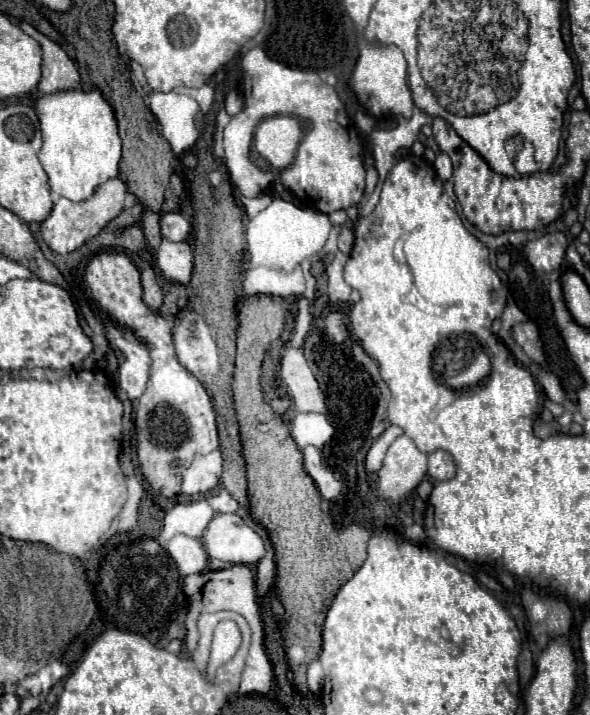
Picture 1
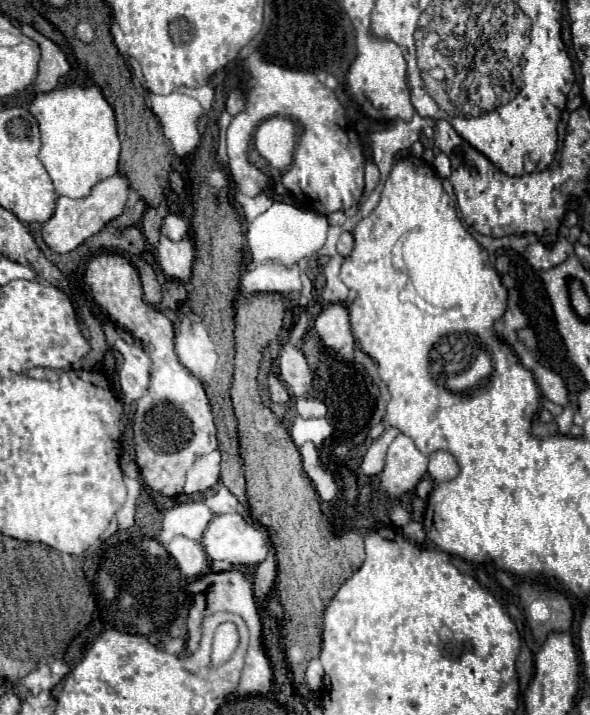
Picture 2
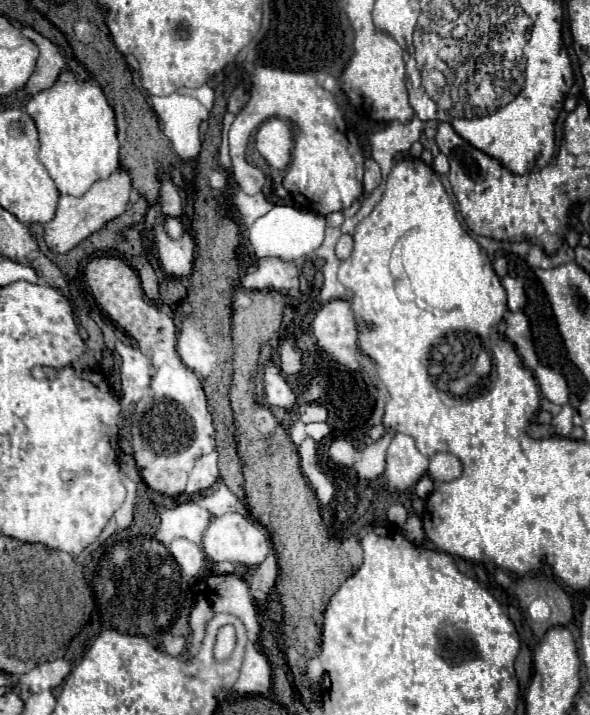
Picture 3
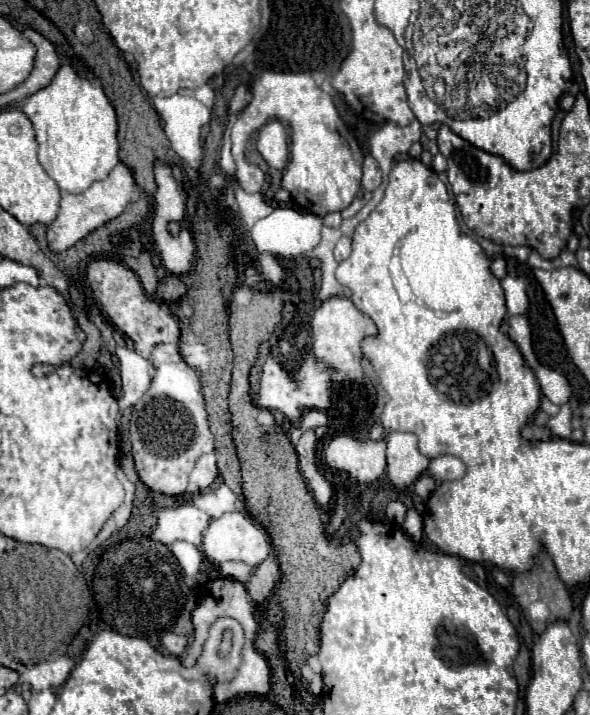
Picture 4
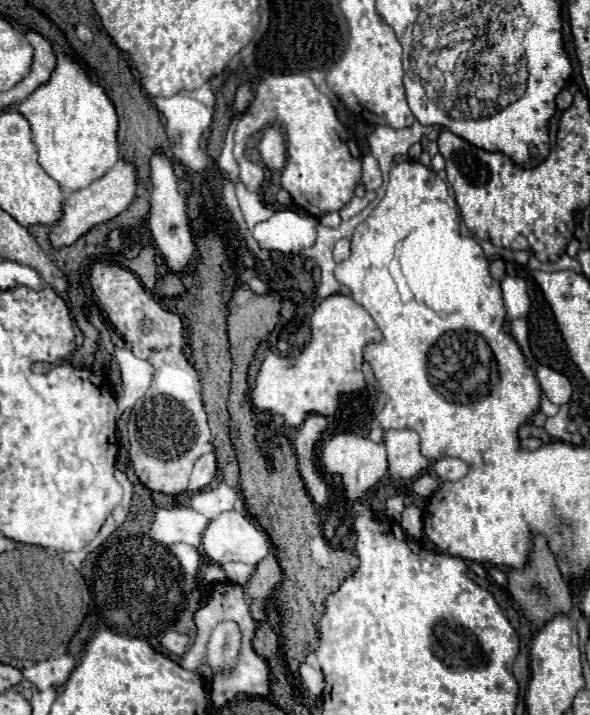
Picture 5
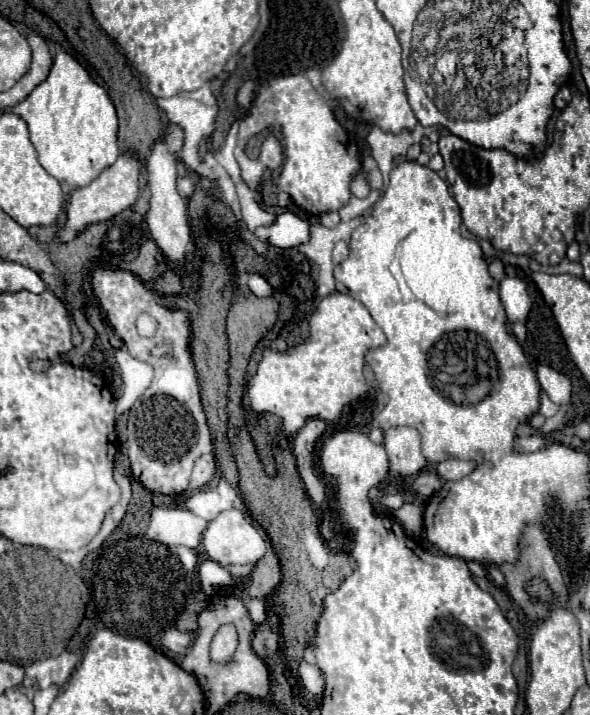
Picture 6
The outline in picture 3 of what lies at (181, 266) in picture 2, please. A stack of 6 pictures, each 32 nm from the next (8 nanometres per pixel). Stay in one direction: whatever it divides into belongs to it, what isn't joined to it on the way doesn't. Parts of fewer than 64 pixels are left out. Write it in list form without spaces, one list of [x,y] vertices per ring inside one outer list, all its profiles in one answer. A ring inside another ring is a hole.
[[[158,224],[154,226],[154,234],[156,234],[156,244],[158,244],[158,258],[162,268],[176,276],[190,276],[192,272],[192,260],[194,260],[194,240],[188,232],[184,232],[178,240],[172,240],[166,232],[164,226]]]

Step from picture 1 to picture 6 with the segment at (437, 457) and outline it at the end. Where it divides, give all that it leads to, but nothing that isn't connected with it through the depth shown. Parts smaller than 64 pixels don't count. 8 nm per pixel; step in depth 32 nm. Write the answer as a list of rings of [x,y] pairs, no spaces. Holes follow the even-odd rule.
[[[446,460],[436,464],[436,474],[442,480],[460,480],[476,468],[476,462],[470,460]]]

